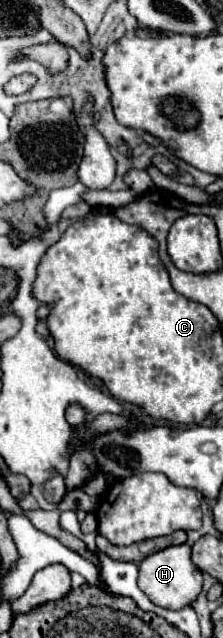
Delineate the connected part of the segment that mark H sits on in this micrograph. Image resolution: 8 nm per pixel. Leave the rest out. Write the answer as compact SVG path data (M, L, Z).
M187 544L159 550L147 556L139 564L139 588L149 596L151 602L155 602L157 606L169 608L169 610L181 610L193 604L197 596L201 594L201 584L203 584L203 576L199 568L191 562L191 546Z

